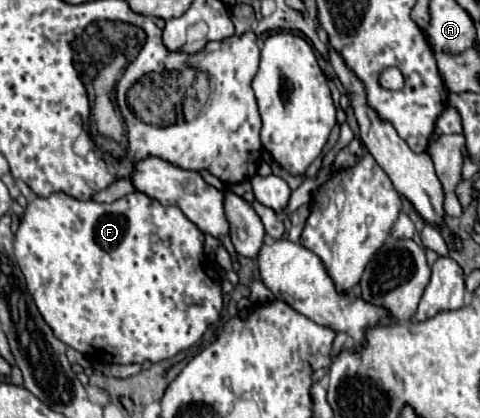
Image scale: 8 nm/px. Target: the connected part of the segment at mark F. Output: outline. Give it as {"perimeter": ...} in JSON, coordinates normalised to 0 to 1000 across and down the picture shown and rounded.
{"perimeter":[[[113,459],[100,474],[71,474],[67,483],[58,483],[54,512],[42,526],[42,545],[33,555],[33,622],[54,665],[58,694],[88,761],[108,785],[113,804],[121,804],[133,823],[150,828],[154,837],[171,842],[179,856],[192,856],[196,866],[208,866],[208,871],[221,871],[221,866],[225,871],[296,871],[300,861],[333,866],[342,856],[358,856],[371,842],[408,823],[421,809],[421,794],[429,794],[433,775],[458,761],[458,742],[463,742],[458,660],[425,608],[425,560],[379,512],[371,493],[342,493],[296,459],[275,459],[271,469],[258,469],[254,478],[242,478],[233,488],[208,488],[196,478],[158,478],[138,469],[133,459]]]}

